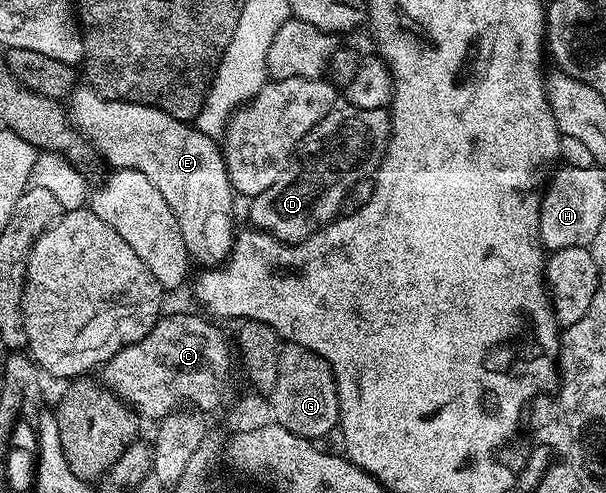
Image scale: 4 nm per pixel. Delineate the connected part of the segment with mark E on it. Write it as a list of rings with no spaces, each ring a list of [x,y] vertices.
[[[84,84],[73,89],[66,109],[73,126],[84,135],[91,149],[109,162],[109,167],[142,172],[162,192],[162,200],[176,214],[189,255],[195,261],[197,258],[201,267],[215,268],[228,259],[238,225],[232,219],[234,191],[217,139],[158,108],[110,100]]]

